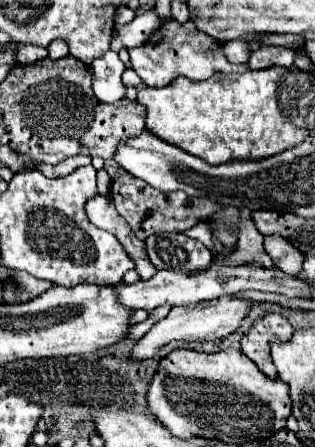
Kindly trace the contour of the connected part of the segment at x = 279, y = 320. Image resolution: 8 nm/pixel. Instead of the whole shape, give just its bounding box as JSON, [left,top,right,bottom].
[241,313,293,379]

